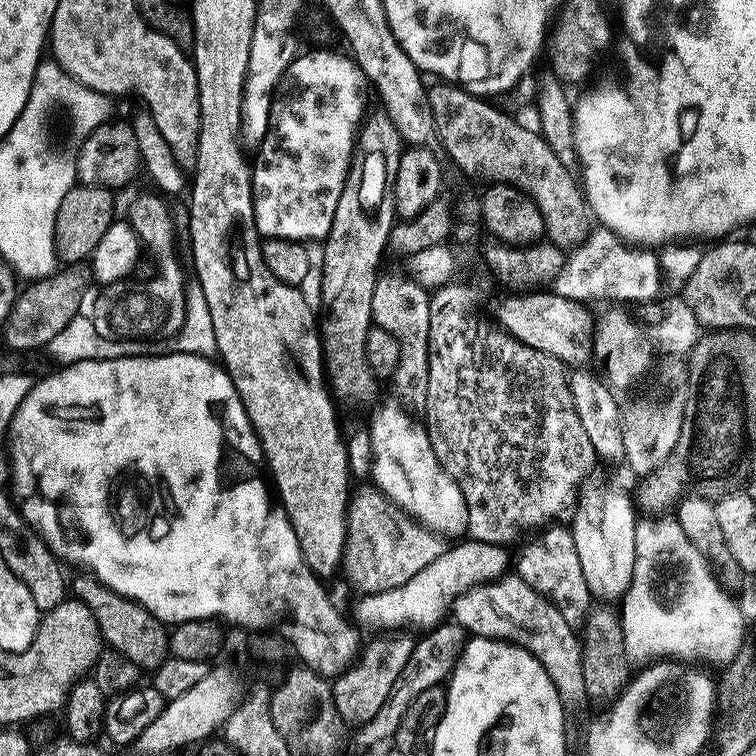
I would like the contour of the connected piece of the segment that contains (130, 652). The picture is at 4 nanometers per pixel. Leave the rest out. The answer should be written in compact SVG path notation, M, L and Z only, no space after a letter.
M80 574L76 581L71 581L70 588L74 591L75 599L80 600L94 614L100 626L100 635L103 636L109 649L129 659L141 670L155 670L164 665L170 653L168 651L168 633L164 621L159 620L154 613L148 612L135 600L128 600L114 590L110 590L99 580L89 575Z

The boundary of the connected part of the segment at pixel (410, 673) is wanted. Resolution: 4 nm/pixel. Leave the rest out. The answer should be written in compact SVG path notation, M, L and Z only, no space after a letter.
M453 620L442 622L421 636L424 637L416 640L414 650L410 654L406 666L402 666L402 674L398 674L398 682L394 682L382 710L378 710L376 717L359 729L361 738L366 742L365 745L376 746L384 742L380 740L386 739L387 736L388 739L395 737L398 722L402 718L406 706L410 706L410 702L414 702L414 698L418 698L418 694L422 694L422 690L430 690L430 686L443 683L451 675L451 671L456 667L456 661L468 641L468 633L463 625Z

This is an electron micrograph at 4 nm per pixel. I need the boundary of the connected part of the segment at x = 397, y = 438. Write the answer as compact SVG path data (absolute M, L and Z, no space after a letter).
M384 408L372 420L371 479L391 503L422 527L441 538L463 537L468 530L466 498L462 498L456 480L437 462L425 427L415 424L400 408Z

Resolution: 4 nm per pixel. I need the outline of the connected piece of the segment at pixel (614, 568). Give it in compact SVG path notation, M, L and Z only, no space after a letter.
M608 492L583 504L571 521L570 531L578 550L578 562L582 562L586 586L590 586L597 601L623 601L634 574L634 530L638 512L633 497L629 493L627 496L624 492Z

